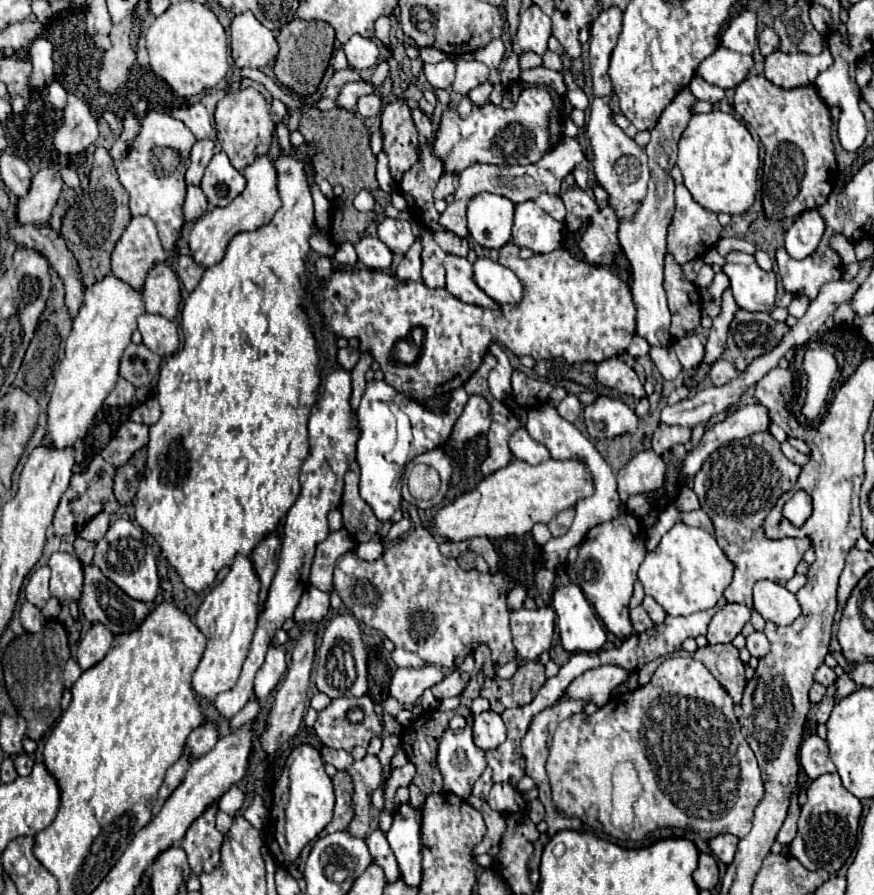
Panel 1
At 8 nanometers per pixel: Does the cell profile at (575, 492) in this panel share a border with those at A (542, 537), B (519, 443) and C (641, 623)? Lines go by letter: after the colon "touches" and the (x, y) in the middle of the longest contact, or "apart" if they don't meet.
A: touches (538, 523)
B: touches (530, 463)
C: apart

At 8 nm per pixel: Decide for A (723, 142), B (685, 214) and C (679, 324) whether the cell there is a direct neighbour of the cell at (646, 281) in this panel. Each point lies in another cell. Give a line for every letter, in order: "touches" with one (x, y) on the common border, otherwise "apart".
A: touches (679, 139)
B: touches (671, 218)
C: touches (666, 298)

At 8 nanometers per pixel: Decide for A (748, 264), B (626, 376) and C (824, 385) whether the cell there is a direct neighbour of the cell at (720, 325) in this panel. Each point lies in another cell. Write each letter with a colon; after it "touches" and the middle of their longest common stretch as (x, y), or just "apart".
A: touches (733, 297)
B: apart
C: apart

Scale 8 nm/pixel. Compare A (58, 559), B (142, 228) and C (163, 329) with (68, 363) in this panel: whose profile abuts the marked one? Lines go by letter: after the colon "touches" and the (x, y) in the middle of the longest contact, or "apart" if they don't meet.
A: apart
B: touches (125, 281)
C: touches (137, 318)

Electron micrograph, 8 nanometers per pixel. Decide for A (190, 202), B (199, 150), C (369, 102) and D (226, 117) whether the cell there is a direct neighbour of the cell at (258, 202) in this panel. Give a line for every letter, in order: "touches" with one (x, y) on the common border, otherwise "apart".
A: touches (201, 216)
B: apart
C: apart
D: touches (254, 161)

